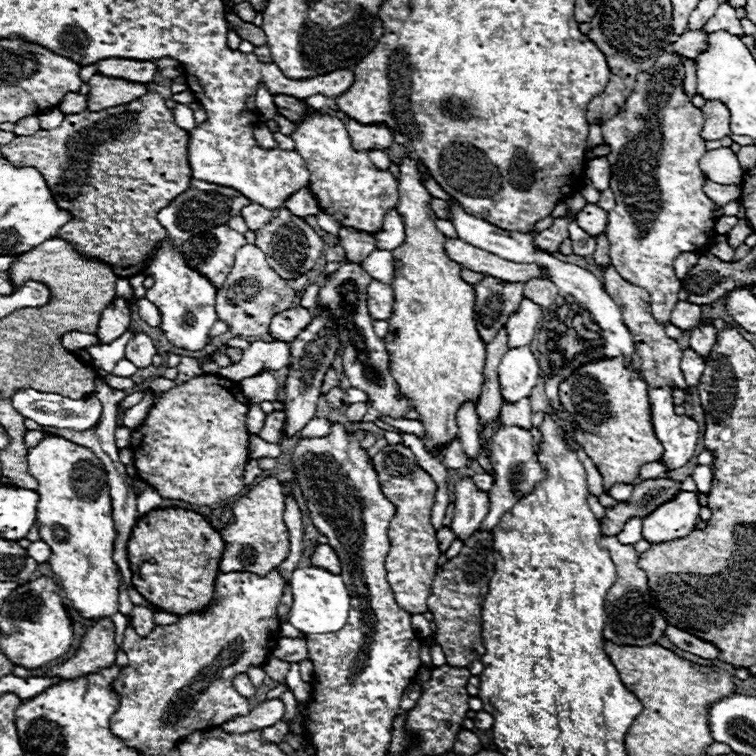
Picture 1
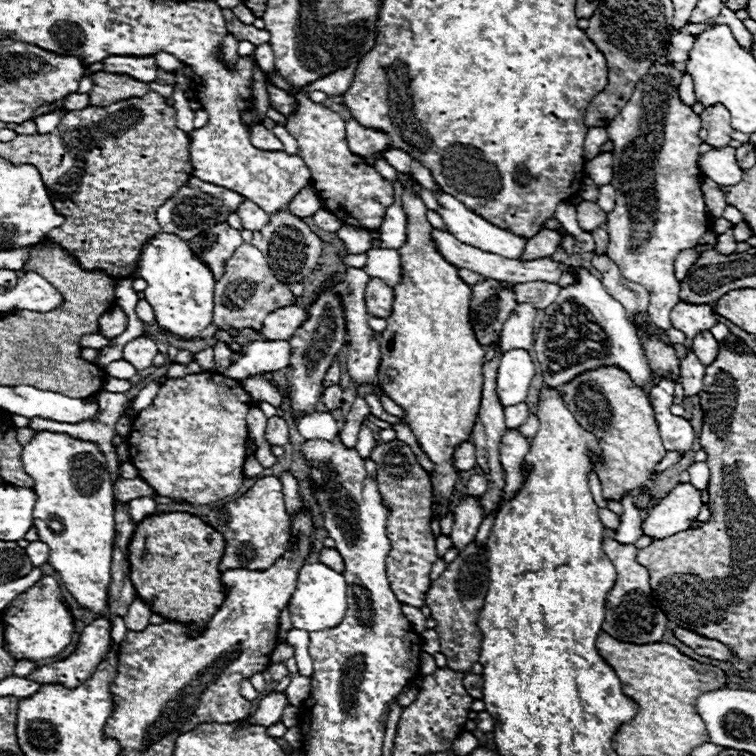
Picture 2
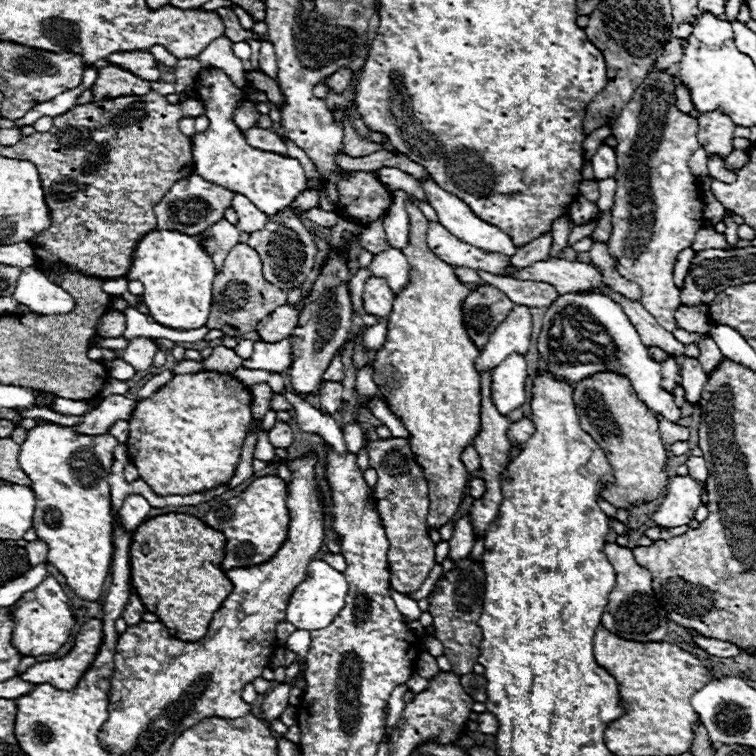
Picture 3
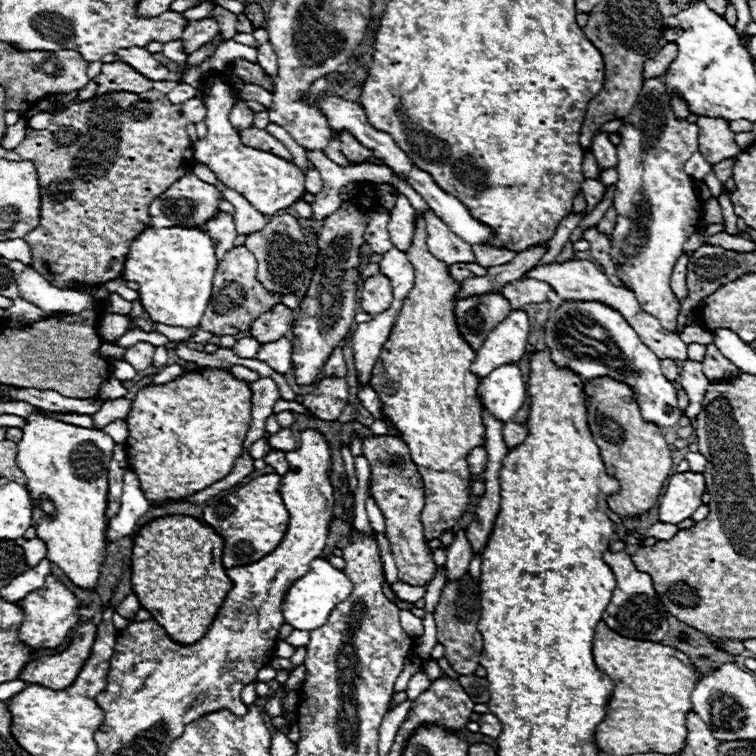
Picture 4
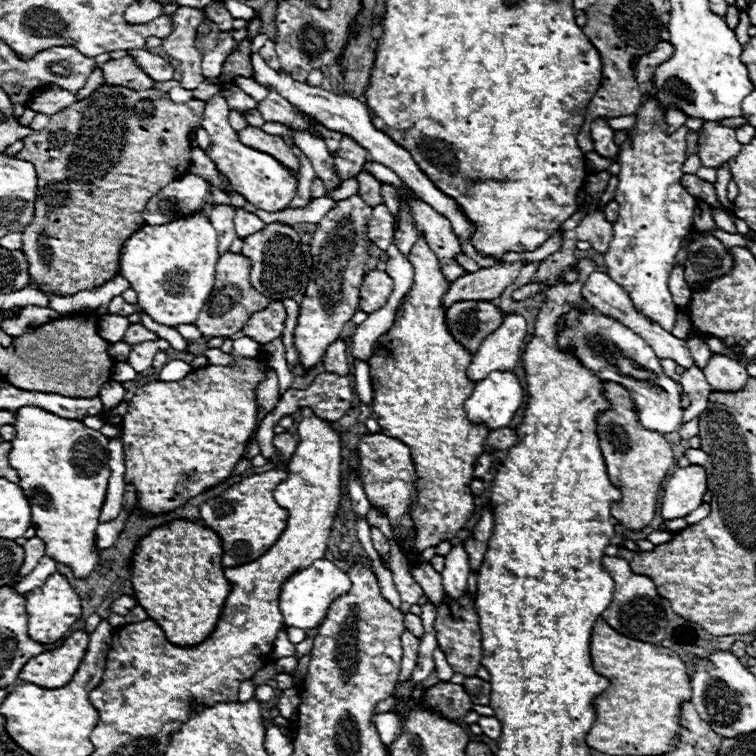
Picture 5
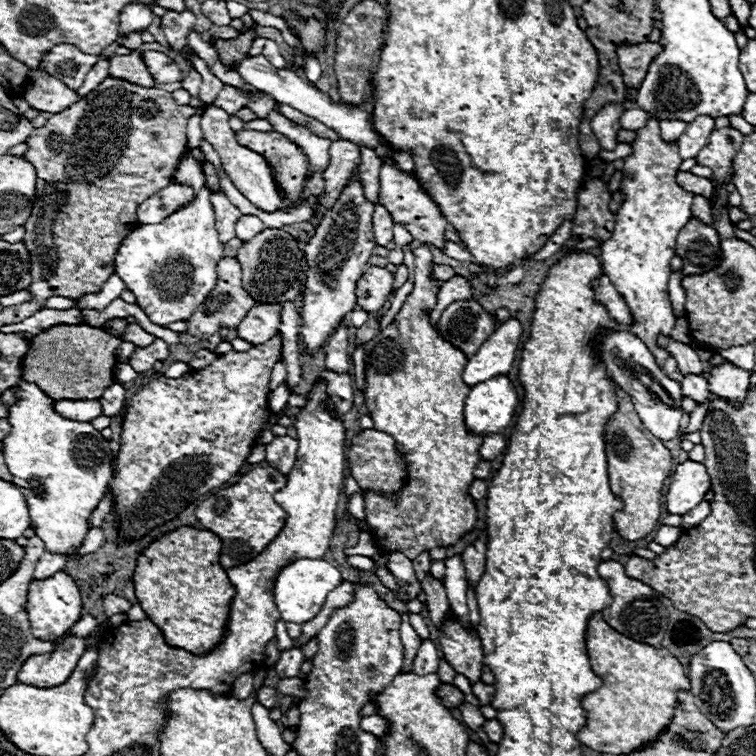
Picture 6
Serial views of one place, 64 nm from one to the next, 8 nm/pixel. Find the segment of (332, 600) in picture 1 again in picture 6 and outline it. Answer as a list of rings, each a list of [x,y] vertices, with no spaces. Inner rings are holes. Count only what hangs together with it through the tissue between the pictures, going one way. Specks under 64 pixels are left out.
[[[296,560],[296,562],[288,564],[282,570],[282,574],[278,574],[278,580],[274,586],[274,602],[276,602],[278,612],[284,622],[306,624],[322,610],[326,596],[340,584],[342,584],[342,574],[330,562],[326,562],[326,560]]]

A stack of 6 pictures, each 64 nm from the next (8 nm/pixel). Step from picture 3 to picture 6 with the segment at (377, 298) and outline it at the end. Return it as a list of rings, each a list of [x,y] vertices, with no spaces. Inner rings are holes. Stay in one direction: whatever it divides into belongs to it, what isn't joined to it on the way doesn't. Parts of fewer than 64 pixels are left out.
[[[370,266],[362,274],[358,286],[356,286],[356,298],[358,306],[366,312],[376,312],[384,306],[388,294],[392,292],[394,276],[386,268]]]

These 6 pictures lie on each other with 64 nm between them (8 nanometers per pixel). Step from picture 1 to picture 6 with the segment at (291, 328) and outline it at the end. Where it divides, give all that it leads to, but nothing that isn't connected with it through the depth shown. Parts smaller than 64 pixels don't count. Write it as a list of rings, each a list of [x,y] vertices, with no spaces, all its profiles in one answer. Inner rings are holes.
[[[280,304],[254,306],[246,314],[246,318],[240,322],[238,336],[252,342],[252,344],[264,344],[278,334],[280,316],[282,316],[282,306]]]

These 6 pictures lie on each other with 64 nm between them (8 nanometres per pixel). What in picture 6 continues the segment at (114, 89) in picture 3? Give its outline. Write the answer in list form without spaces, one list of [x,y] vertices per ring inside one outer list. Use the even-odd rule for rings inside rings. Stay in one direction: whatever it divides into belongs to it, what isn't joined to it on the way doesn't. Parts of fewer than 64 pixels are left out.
[[[136,50],[126,54],[126,56],[110,58],[108,76],[120,78],[120,80],[126,80],[130,84],[144,86],[144,88],[152,88],[156,84],[154,78],[148,74],[148,68],[144,66],[144,60],[140,58],[140,52],[136,52]]]

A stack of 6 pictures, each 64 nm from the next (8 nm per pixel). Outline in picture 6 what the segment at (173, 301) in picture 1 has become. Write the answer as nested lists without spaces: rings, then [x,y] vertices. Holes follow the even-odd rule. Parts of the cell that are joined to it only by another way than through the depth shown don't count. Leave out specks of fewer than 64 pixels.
[[[190,150],[180,162],[172,182],[192,182],[196,198],[168,216],[162,224],[138,226],[128,234],[116,254],[116,274],[124,278],[128,290],[136,294],[138,306],[148,318],[160,326],[170,322],[186,322],[196,308],[208,298],[216,284],[216,264],[224,256],[218,230],[214,228],[214,210],[210,204],[210,190],[204,184],[204,172],[196,166]]]

